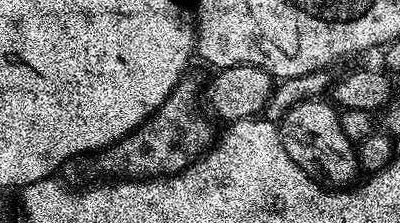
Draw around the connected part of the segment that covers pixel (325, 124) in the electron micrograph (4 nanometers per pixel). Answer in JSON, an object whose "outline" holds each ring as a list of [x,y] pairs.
{"outline":[[[306,100],[298,103],[289,108],[288,114],[277,125],[285,152],[289,152],[293,164],[300,166],[312,178],[335,188],[343,188],[356,181],[357,150],[345,132],[341,132],[339,110],[330,101]]]}

